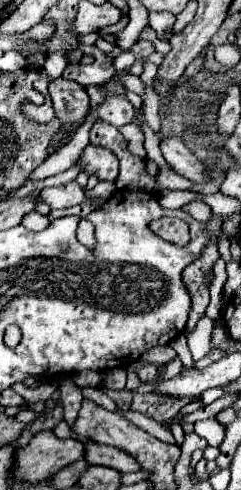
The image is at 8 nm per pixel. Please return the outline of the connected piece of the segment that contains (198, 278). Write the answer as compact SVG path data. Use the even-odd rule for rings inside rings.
M212 240L204 254L200 256L200 260L192 262L186 270L184 270L184 284L188 288L188 292L192 296L192 310L189 314L184 334L188 336L196 327L196 324L201 316L205 314L207 305L210 302L208 276L214 268L214 264L218 262L220 254L216 248L216 242Z

